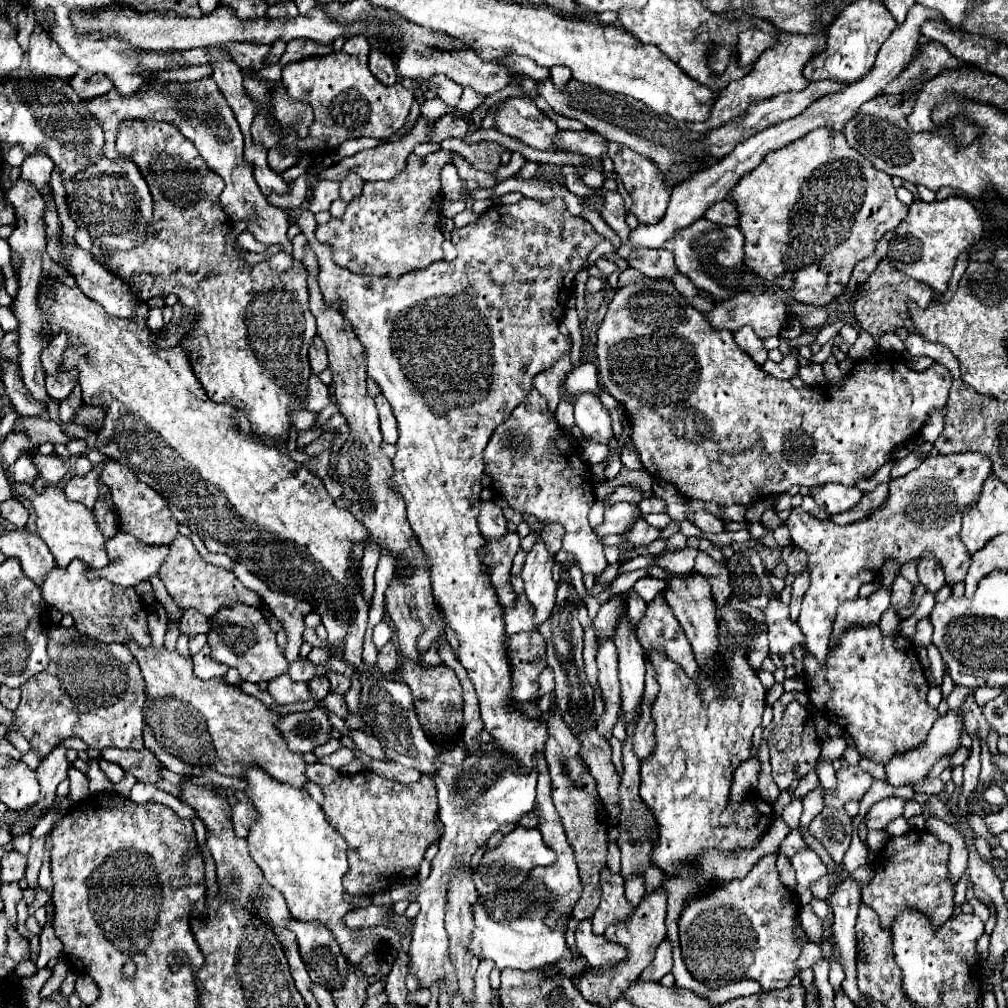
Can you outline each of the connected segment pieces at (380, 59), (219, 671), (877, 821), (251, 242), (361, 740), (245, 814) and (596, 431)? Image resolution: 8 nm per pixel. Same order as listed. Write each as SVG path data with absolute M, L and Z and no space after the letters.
M373 48L369 54L369 70L373 72L373 76L377 76L385 86L393 86L399 76L395 70L395 60L389 52Z
M205 646L199 654L195 654L195 662L193 662L193 672L199 678L217 678L217 676L225 676L227 674L227 666L219 664L215 660L211 660L211 652L209 646Z
M885 798L877 804L871 806L871 810L867 812L867 828L869 830L883 830L893 818L903 814L907 800L903 798Z
M247 230L237 236L237 242L239 242L239 246L241 246L243 250L247 250L247 252L257 252L257 254L261 254L261 252L265 252L265 250L269 248L269 246L265 246L265 244L257 242L257 240L253 238L253 234L247 232Z
M355 730L351 738L353 738L353 742L355 742L355 744L357 744L357 746L367 754L367 756L371 756L373 760L381 760L381 762L387 760L383 748L379 746L379 740L375 740L373 734L363 732L363 730Z
M239 802L237 806L233 806L231 820L233 820L235 836L247 838L249 836L249 830L251 830L251 824L257 820L257 812L255 812L253 806L249 806L245 802Z
M583 392L579 396L573 396L573 406L577 428L585 436L591 436L595 442L607 444L607 440L613 436L611 418L609 412L601 406L599 398L595 394Z

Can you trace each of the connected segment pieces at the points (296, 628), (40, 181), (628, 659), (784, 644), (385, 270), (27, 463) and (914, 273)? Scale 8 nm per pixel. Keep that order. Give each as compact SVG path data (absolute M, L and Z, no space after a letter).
M241 564L235 566L235 576L249 588L249 590L255 590L263 602L271 608L271 612L283 620L285 624L285 632L287 632L287 648L285 648L285 658L289 662L295 662L299 660L299 648L303 644L303 618L311 612L311 606L303 600L297 600L293 596L287 596L287 594L279 594L279 592L271 592L267 588L267 584L263 584L263 580L259 580L257 576L253 576L247 568L243 568Z
M39 152L39 156L27 156L25 162L21 164L21 176L29 182L33 182L39 190L49 182L49 176L53 172L51 158L43 156L43 152Z
M623 614L619 618L615 638L613 638L617 652L619 652L619 682L621 682L621 706L625 712L625 722L629 724L635 716L635 708L643 696L643 682L645 682L645 658L643 648L631 628L629 616Z
M773 598L763 612L769 626L767 636L771 654L789 654L793 652L793 646L803 646L803 669L807 675L805 684L811 688L807 690L811 704L823 714L823 718L841 726L851 738L855 738L857 750L863 758L887 764L891 756L923 744L931 724L937 720L937 710L925 700L929 688L917 650L909 638L901 634L885 636L879 626L873 624L867 628L855 626L839 636L839 644L835 644L835 648L829 648L827 664L821 667L816 658L807 652L799 624L789 618L789 604Z
M437 150L427 154L425 158L419 158L415 154L407 156L405 168L395 176L395 180L379 180L379 182L365 182L361 196L357 200L351 200L347 204L347 212L341 220L329 220L323 226L317 226L317 240L325 242L333 248L333 260L337 264L343 264L345 268L351 268L353 272L365 272L375 276L399 276L403 272L409 272L413 268L425 268L431 262L443 260L443 232L439 226L441 220L441 170L447 164L453 164L455 152Z
M29 454L19 456L19 460L9 468L9 472L11 472L13 480L19 482L19 484L33 484L35 476L37 476L37 470L31 464L31 456Z
M951 196L927 204L917 198L911 202L905 220L897 226L897 236L891 238L887 256L903 274L919 282L925 282L937 294L943 294L947 292L957 254L973 246L981 238L981 234L983 234L981 214L969 200Z

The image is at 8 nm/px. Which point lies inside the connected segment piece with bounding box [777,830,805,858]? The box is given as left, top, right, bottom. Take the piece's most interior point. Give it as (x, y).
(793, 842)

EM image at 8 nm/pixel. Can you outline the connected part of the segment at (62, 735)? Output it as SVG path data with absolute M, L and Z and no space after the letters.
M75 628L49 630L49 666L21 686L21 704L15 710L17 732L47 756L55 744L77 736L89 748L143 748L143 674L127 646L101 644L81 636Z

